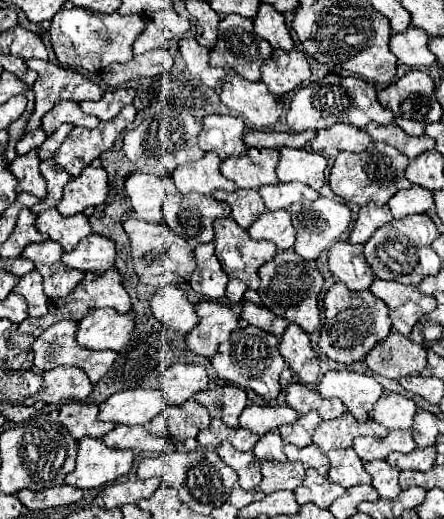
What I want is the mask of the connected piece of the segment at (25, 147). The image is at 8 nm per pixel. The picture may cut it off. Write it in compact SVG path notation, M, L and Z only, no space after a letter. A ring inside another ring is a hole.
M41 127L35 129L35 131L25 133L25 135L19 139L19 143L17 143L17 155L25 155L25 153L29 153L31 149L39 149L45 139L47 139L47 135L45 135L45 131L43 131Z

